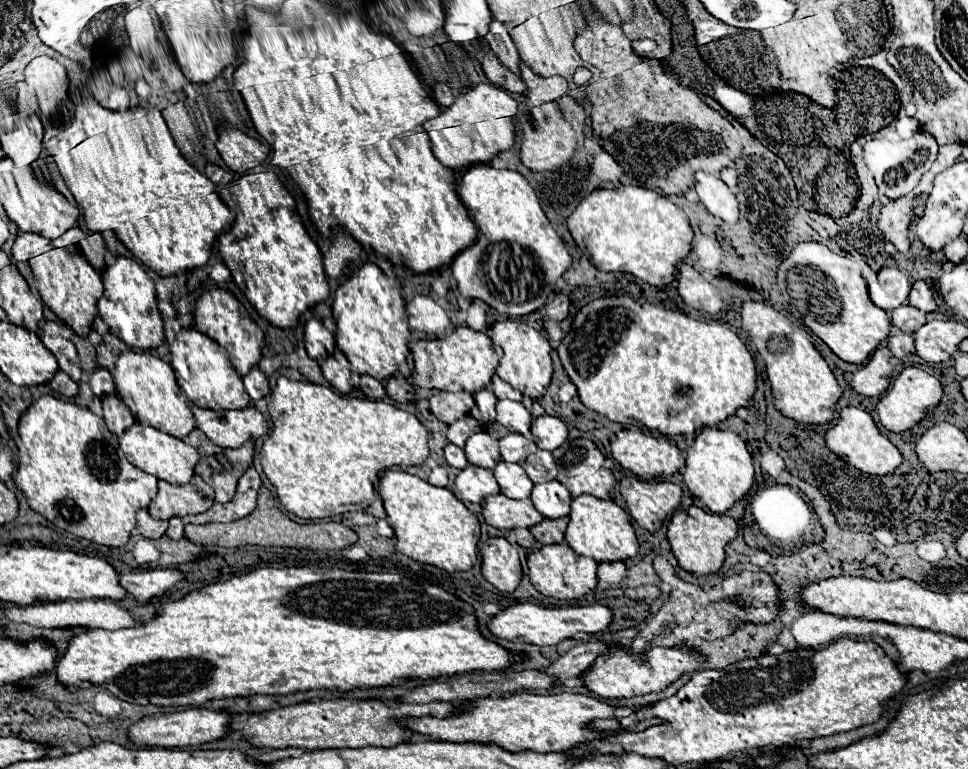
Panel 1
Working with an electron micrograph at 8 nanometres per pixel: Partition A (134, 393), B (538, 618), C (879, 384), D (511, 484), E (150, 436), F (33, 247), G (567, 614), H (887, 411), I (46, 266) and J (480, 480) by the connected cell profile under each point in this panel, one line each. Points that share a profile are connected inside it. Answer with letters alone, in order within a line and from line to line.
A
B G
C
D
E
F
H
I
J

